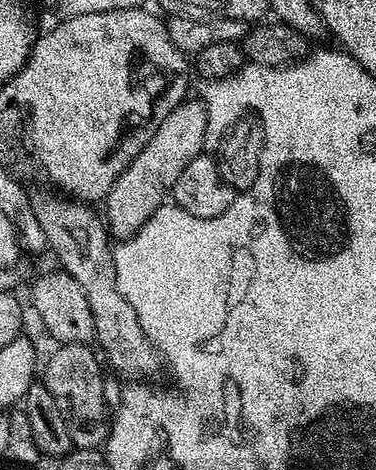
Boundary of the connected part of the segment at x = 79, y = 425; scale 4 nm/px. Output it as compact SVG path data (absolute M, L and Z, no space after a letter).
M64 343L54 349L56 351L47 359L41 382L53 395L53 401L57 401L57 409L61 409L65 417L72 444L79 449L102 448L107 442L109 407L107 411L100 356L94 350L91 352L92 348L86 343Z

